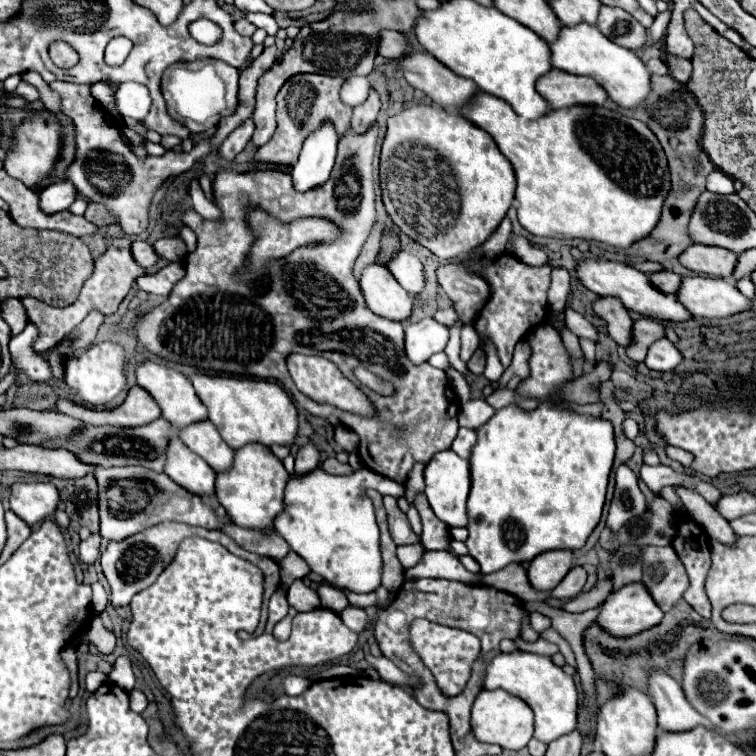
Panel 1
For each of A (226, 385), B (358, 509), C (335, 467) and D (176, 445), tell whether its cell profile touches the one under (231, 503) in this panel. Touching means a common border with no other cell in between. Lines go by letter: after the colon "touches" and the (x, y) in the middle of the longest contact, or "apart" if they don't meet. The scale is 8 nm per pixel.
A: touches (253, 442)
B: touches (283, 501)
C: apart
D: touches (214, 483)

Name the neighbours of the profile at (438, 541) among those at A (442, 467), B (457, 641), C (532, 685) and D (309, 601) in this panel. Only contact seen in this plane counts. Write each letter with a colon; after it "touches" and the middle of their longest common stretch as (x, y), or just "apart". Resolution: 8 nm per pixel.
A: touches (433, 511)
B: apart
C: apart
D: apart

